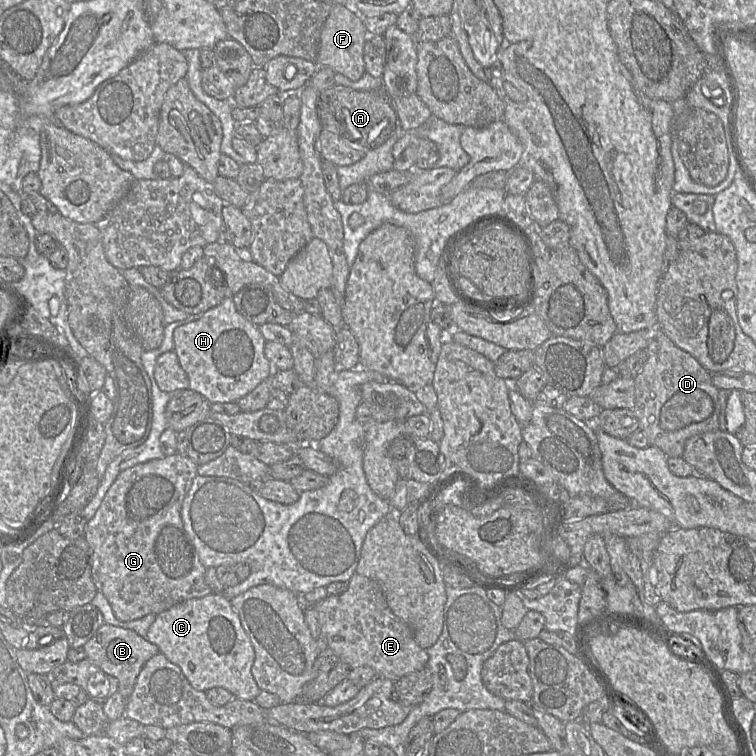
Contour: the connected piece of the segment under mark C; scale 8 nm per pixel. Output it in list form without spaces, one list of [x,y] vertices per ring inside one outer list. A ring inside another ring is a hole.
[[[223,594],[189,599],[157,614],[146,639],[177,665],[198,691],[221,687],[245,701],[255,701],[261,692],[251,672],[255,659],[253,645],[239,615]]]

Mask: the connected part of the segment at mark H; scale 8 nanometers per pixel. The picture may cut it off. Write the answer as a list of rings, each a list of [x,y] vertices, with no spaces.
[[[226,297],[199,319],[175,328],[173,341],[173,351],[189,378],[188,388],[203,395],[211,404],[237,403],[273,375],[273,368],[264,352],[265,339],[258,327],[237,311],[232,297]]]

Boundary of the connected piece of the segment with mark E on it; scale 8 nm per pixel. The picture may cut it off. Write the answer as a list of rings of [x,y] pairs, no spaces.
[[[355,573],[345,592],[327,596],[315,609],[327,646],[351,669],[369,666],[376,676],[397,682],[427,666],[426,650],[418,645],[411,628],[389,608],[381,587],[374,580]]]

